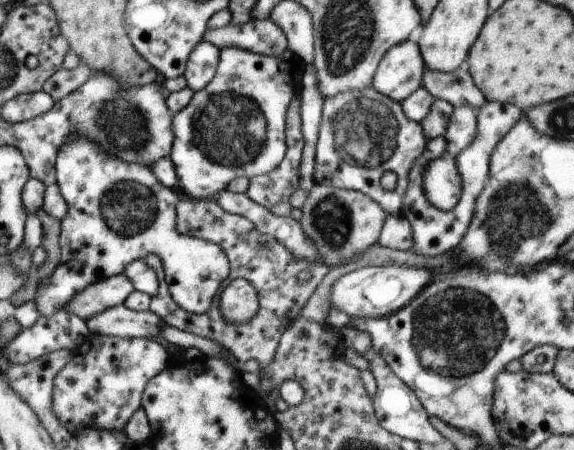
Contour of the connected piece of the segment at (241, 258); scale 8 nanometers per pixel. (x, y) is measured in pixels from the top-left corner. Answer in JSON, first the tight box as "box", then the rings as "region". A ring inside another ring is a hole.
{"box":[141,195,329,369],"region":[[[183,195],[177,201],[175,215],[177,215],[175,229],[181,237],[209,241],[223,249],[223,253],[227,255],[227,261],[229,261],[229,277],[225,279],[225,285],[229,285],[231,281],[237,281],[237,279],[245,279],[247,283],[251,283],[253,289],[257,291],[259,309],[257,309],[255,317],[251,317],[247,323],[231,325],[223,317],[221,299],[217,297],[217,299],[213,299],[213,305],[205,315],[193,315],[193,313],[181,309],[179,305],[175,305],[175,301],[171,299],[169,287],[165,283],[165,271],[161,271],[161,267],[153,267],[153,255],[147,255],[141,261],[145,261],[151,269],[155,269],[155,275],[159,279],[159,291],[155,293],[155,297],[151,297],[149,311],[153,311],[163,325],[169,325],[179,331],[193,333],[193,335],[199,335],[203,339],[211,339],[211,341],[223,345],[231,353],[231,357],[237,359],[237,363],[255,359],[259,363],[259,369],[265,369],[277,351],[283,331],[287,331],[295,323],[295,319],[297,319],[299,311],[305,307],[307,299],[313,295],[313,291],[319,287],[319,283],[323,283],[323,277],[329,271],[329,267],[319,261],[307,261],[307,259],[295,257],[293,251],[289,251],[281,241],[277,241],[269,235],[261,235],[255,229],[255,225],[251,221],[247,221],[245,217],[223,211],[215,203],[215,199],[195,201],[187,195]],[[301,269],[307,269],[311,273],[311,277],[305,283],[295,281],[295,273]]]}

